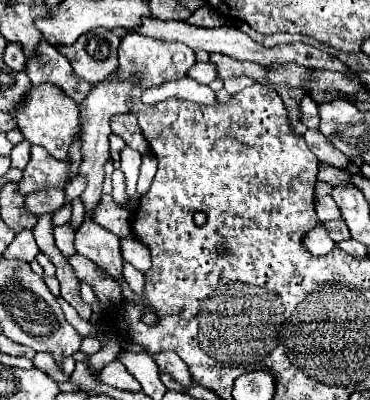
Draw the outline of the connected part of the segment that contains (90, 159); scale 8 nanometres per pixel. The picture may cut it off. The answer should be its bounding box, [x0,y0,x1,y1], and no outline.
[79,32,194,214]

